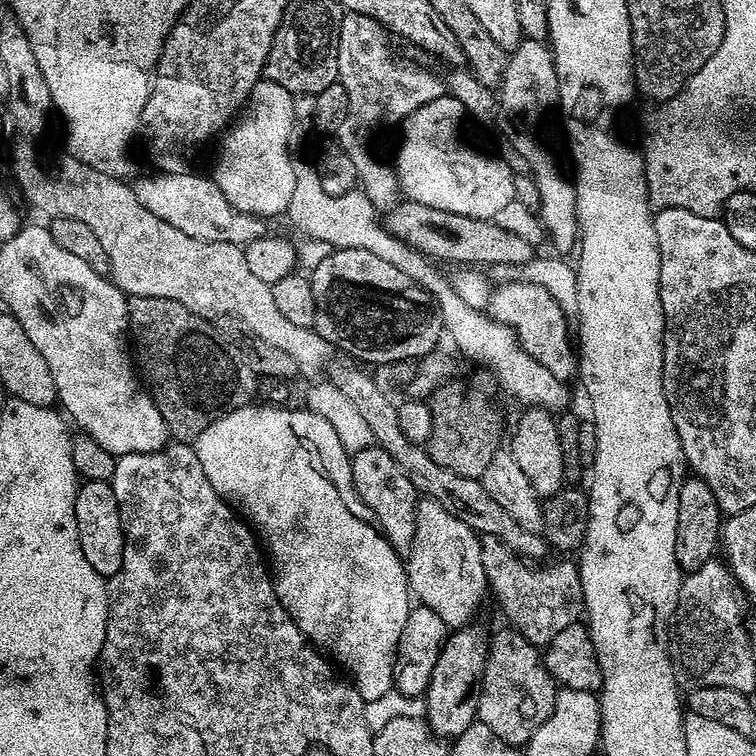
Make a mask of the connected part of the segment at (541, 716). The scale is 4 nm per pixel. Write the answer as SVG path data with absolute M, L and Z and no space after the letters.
M511 626L490 636L488 661L480 683L480 697L476 711L479 723L490 726L502 742L517 746L527 745L528 739L550 718L554 710L558 685L548 674L541 649L532 644Z

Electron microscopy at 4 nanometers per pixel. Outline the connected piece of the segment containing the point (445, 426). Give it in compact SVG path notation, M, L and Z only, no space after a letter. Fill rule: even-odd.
M451 380L441 382L430 394L434 423L426 449L438 466L446 466L446 470L454 470L454 474L462 474L462 478L479 480L486 466L490 466L490 458L501 451L504 420L486 389L475 388L464 380Z

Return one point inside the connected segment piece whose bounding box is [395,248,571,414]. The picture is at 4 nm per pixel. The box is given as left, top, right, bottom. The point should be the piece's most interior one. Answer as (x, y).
(485, 341)

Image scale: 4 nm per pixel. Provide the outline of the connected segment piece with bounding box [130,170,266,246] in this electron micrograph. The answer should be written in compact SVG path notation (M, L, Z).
M196 170L186 174L157 171L155 175L137 175L130 184L132 193L142 206L146 206L146 210L150 210L150 214L154 214L154 218L162 218L162 222L174 226L174 230L182 230L182 234L190 234L190 238L198 238L202 242L230 242L241 246L266 235L265 221L230 206L230 202L226 202L226 194L218 190L215 179L208 177L207 180Z

